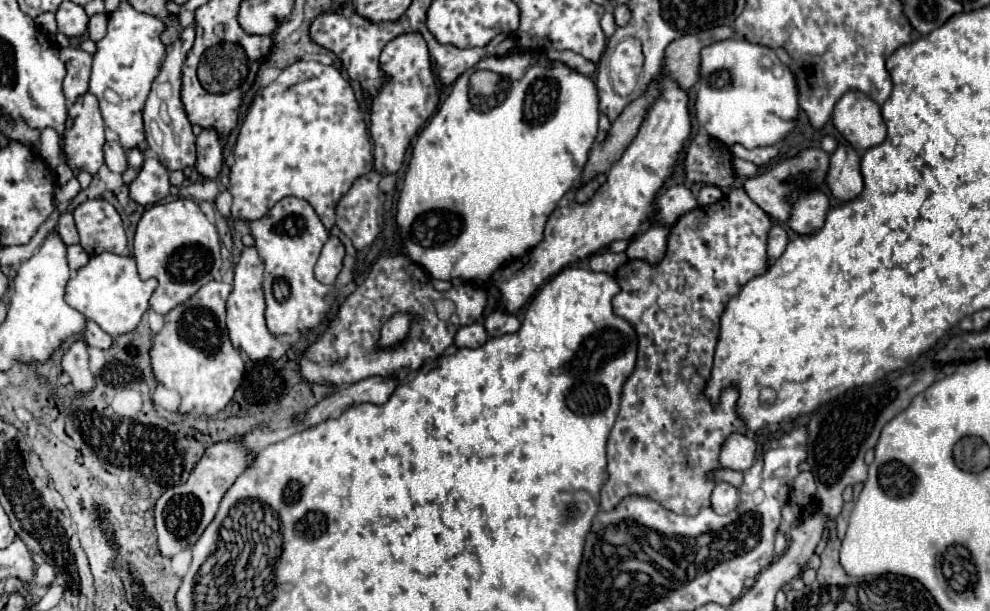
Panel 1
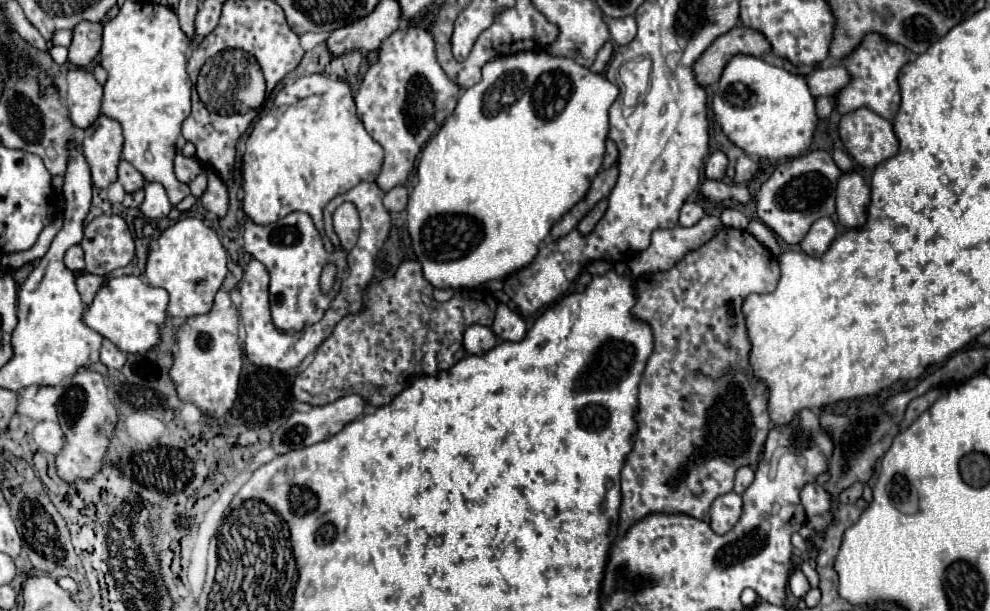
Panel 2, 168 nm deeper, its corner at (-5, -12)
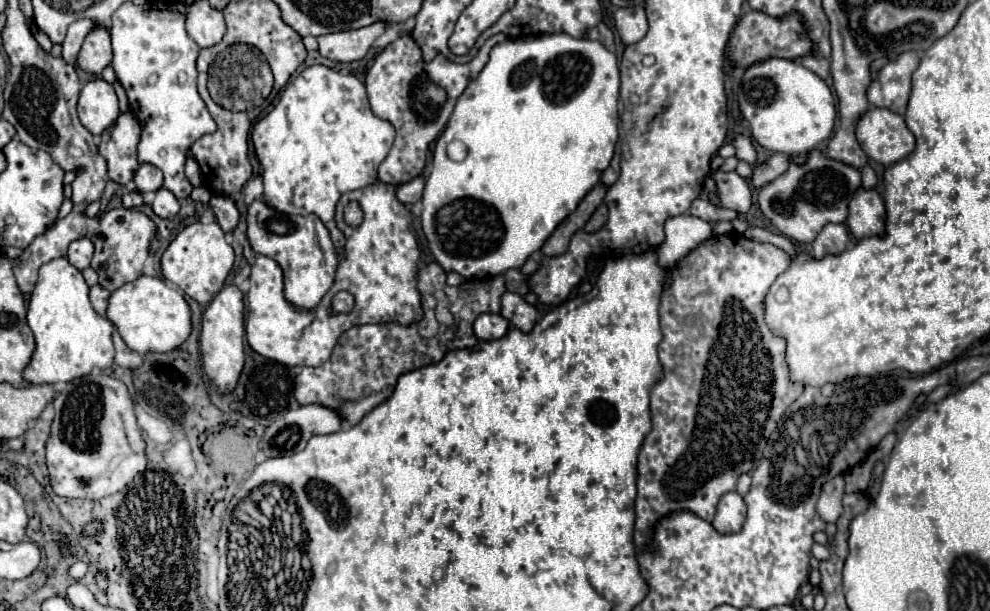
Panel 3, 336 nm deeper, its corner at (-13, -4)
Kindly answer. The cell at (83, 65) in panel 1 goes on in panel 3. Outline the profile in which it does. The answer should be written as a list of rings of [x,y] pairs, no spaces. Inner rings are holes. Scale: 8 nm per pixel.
[[[103,78],[89,80],[79,94],[79,118],[81,124],[95,136],[113,124],[119,116],[119,100],[109,82]]]

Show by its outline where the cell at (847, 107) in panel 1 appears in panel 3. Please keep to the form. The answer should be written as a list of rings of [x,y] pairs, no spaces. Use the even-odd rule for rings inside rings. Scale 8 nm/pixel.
[[[869,108],[861,114],[855,134],[863,152],[883,166],[903,160],[915,148],[915,136],[905,126],[903,116],[887,108]]]

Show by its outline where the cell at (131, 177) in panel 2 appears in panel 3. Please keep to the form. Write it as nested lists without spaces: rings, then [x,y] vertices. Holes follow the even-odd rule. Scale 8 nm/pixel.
[[[139,164],[133,182],[137,184],[137,190],[145,194],[145,192],[155,192],[157,188],[161,188],[163,176],[161,176],[161,170],[155,168],[153,164]]]

